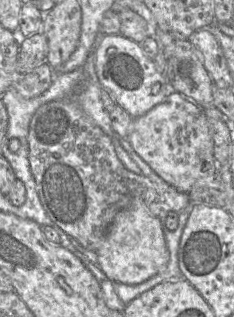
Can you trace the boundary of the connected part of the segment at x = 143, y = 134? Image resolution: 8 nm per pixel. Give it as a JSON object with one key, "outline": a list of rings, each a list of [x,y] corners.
{"outline":[[[173,92],[147,113],[134,118],[127,140],[134,151],[158,176],[177,190],[187,194],[199,179],[217,173],[213,139],[204,109],[178,92]]]}

